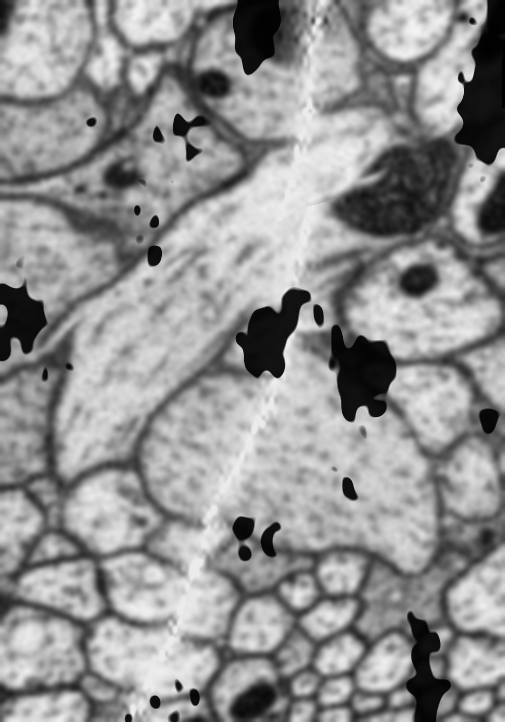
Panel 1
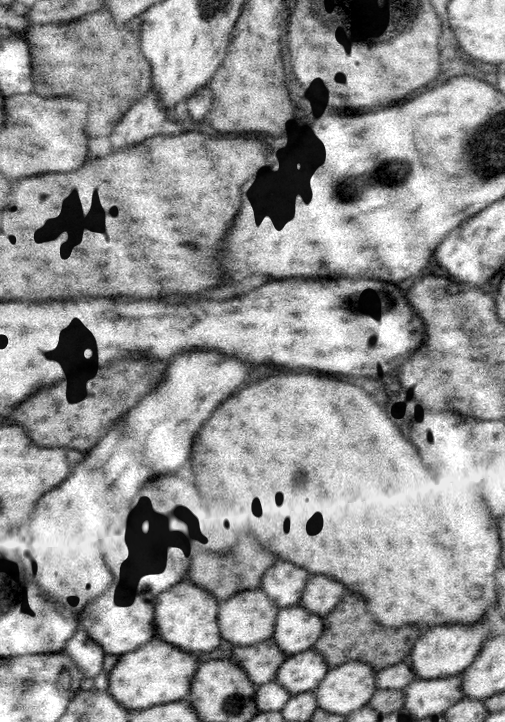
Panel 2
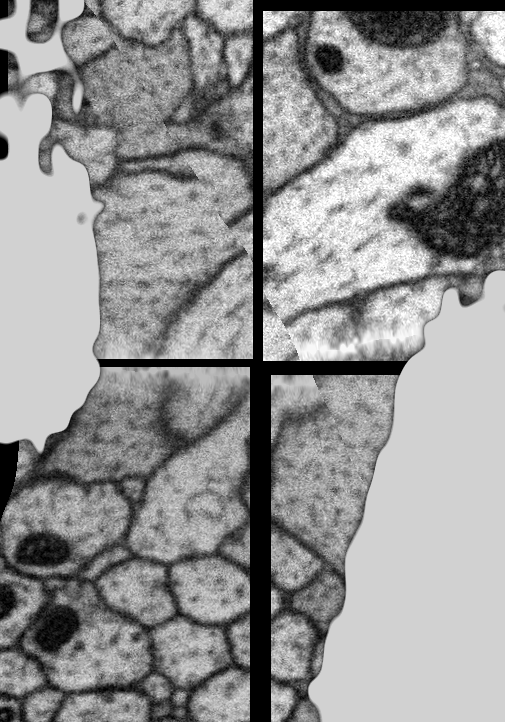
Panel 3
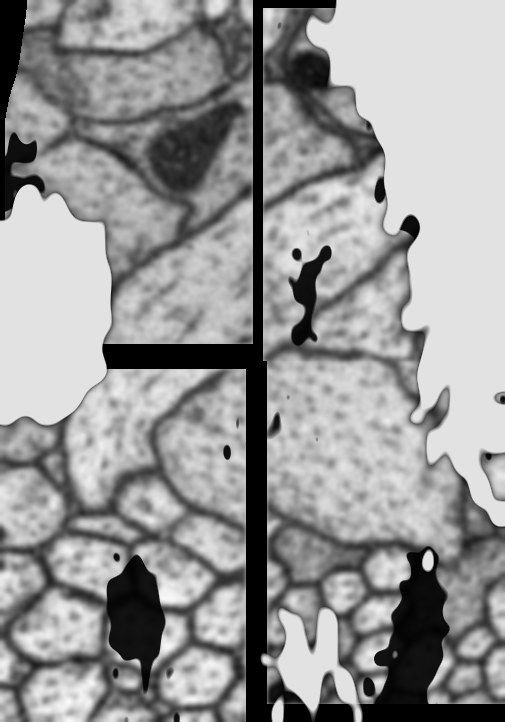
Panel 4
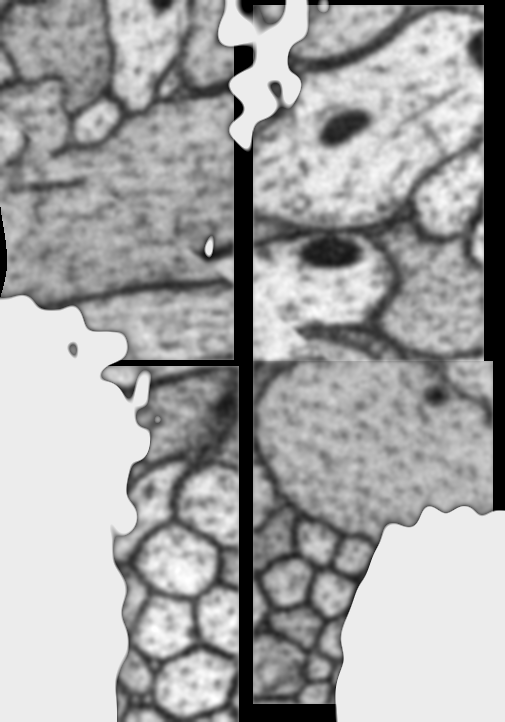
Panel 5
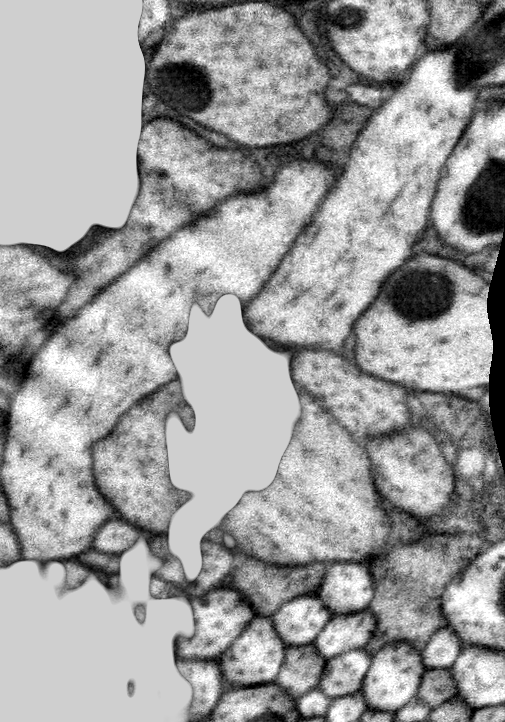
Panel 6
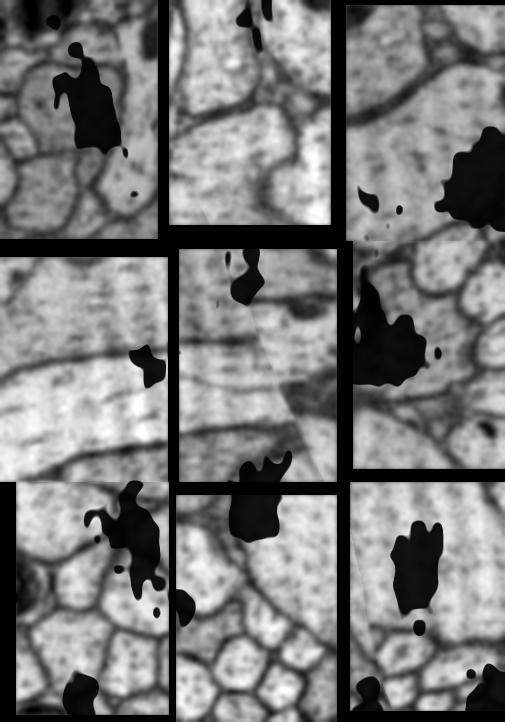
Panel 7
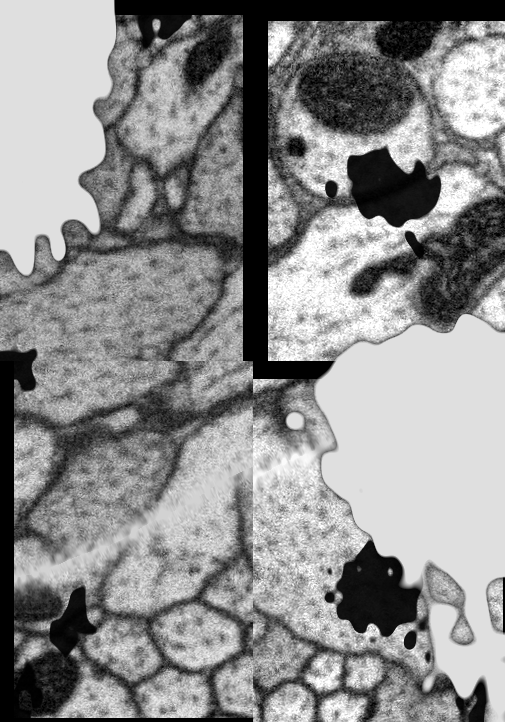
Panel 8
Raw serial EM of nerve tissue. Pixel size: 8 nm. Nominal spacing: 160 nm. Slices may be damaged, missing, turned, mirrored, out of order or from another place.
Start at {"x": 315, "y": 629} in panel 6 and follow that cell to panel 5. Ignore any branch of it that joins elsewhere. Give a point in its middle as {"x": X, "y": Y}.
{"x": 315, "y": 541}

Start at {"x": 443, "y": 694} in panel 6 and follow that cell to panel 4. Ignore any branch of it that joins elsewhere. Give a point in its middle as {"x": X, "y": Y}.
{"x": 467, "y": 677}

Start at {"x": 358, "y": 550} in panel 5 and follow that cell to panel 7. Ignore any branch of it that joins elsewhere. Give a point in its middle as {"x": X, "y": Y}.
{"x": 299, "y": 652}

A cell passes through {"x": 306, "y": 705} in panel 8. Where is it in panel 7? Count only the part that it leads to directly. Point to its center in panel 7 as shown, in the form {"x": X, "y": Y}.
{"x": 241, "y": 663}

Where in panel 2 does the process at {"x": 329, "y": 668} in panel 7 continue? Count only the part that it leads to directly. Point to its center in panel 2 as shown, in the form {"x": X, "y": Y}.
{"x": 350, "y": 634}

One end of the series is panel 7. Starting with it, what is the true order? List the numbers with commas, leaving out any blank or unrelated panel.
7, 5, 2, 8, 3, 1, 4, 6

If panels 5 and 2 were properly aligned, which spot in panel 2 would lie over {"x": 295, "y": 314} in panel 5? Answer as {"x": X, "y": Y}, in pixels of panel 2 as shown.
{"x": 293, "y": 359}

